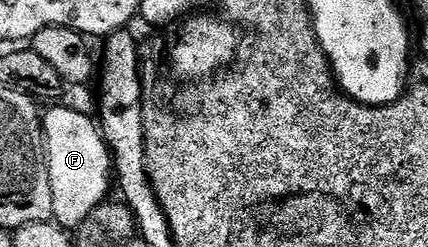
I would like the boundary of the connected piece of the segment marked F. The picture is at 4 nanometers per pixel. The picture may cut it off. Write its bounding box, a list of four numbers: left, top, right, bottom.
[44,107,112,229]

